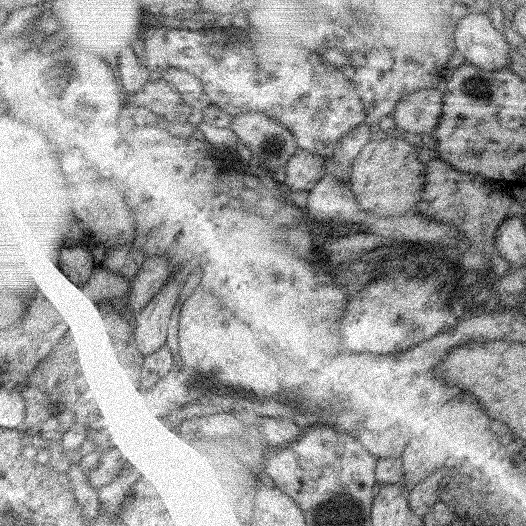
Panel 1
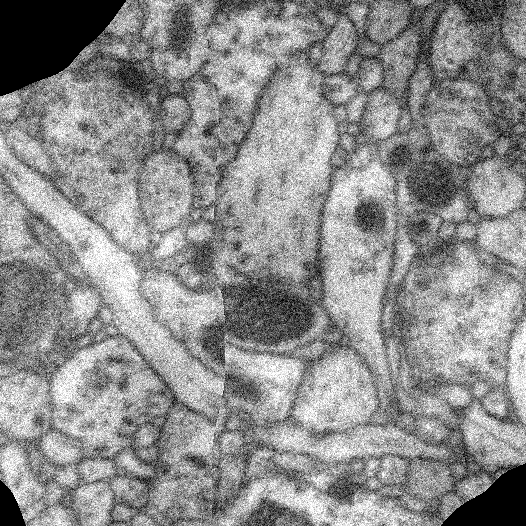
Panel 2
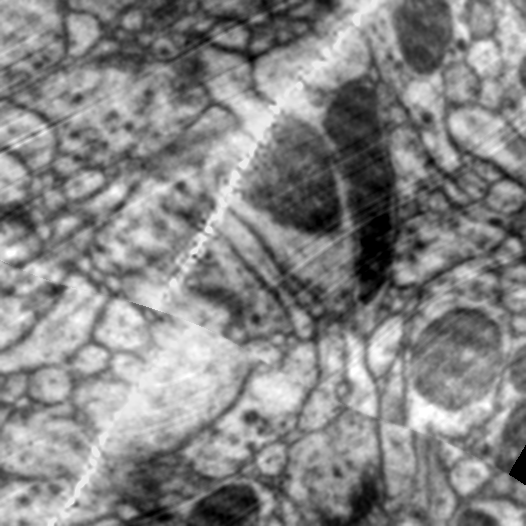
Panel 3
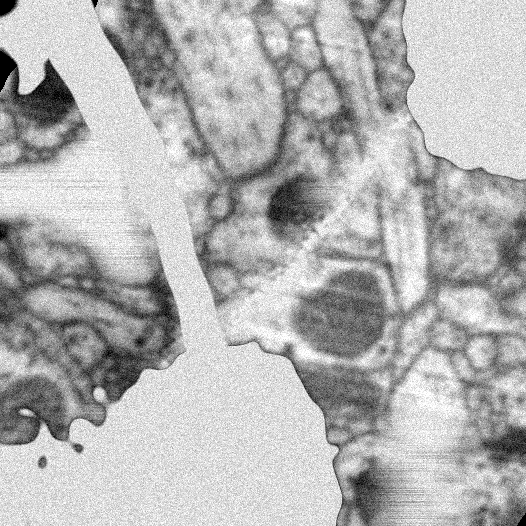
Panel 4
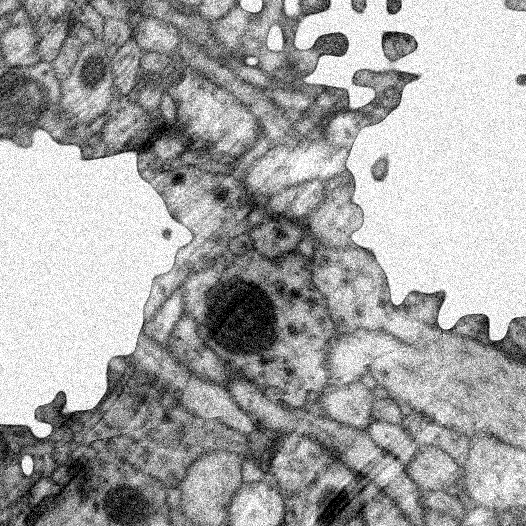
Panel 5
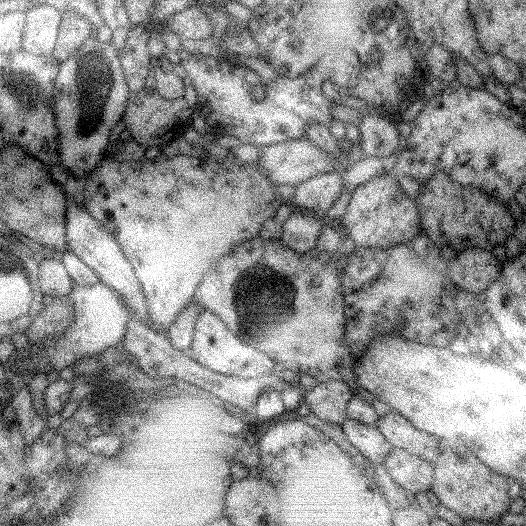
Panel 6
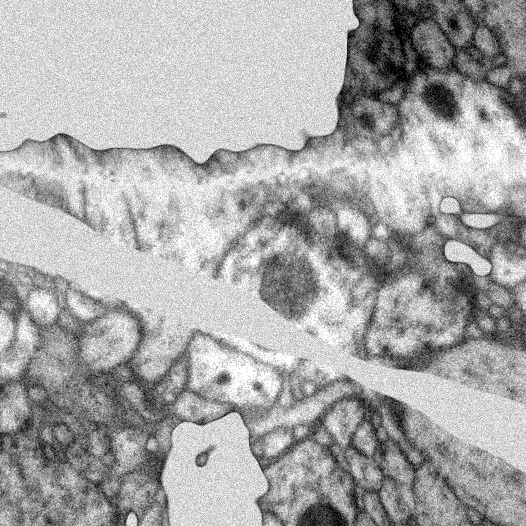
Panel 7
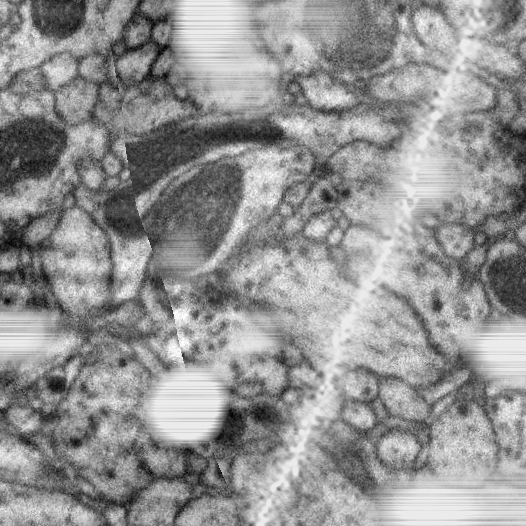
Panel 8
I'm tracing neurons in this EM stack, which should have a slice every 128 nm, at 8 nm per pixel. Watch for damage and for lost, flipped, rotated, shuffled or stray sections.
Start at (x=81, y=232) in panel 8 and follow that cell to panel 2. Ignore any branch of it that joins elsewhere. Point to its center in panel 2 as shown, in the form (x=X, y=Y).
(x=339, y=393)

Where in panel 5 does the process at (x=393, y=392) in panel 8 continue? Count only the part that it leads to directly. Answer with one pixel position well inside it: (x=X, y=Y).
(x=419, y=427)

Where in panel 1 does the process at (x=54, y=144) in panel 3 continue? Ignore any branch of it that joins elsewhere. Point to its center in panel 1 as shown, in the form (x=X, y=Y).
(x=155, y=504)

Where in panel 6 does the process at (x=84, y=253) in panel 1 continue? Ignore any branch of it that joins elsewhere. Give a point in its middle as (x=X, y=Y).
(x=54, y=279)

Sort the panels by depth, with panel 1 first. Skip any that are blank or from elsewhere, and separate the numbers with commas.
1, 7, 6, 5, 4, 3, 8, 2

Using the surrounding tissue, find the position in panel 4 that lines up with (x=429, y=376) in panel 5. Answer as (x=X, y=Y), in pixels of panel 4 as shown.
(x=237, y=82)

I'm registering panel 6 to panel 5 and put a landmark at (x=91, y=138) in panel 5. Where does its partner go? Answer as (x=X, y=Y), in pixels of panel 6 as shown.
(x=119, y=135)

